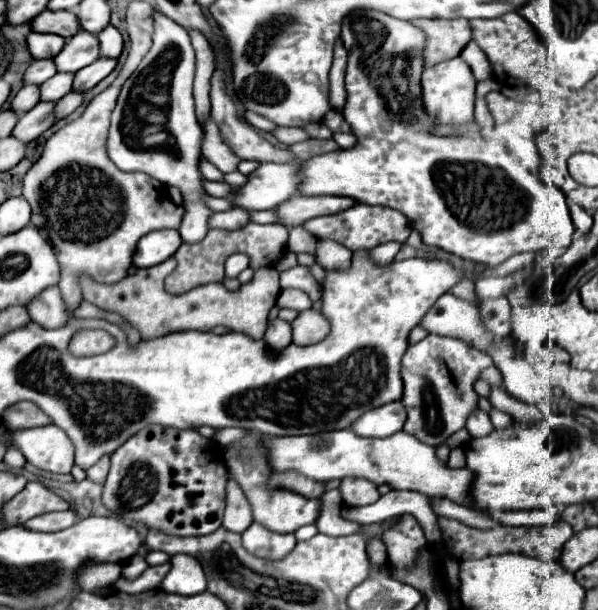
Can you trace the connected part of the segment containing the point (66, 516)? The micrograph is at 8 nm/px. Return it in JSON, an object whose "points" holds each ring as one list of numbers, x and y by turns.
{"points":[[67,510,67,512,55,512,53,516,49,516,49,522,25,522,23,528,37,530,37,532,57,532,57,530,73,526,75,520,77,520,75,512]]}

